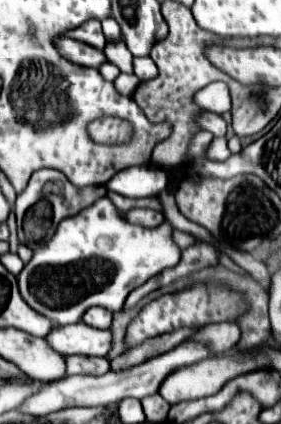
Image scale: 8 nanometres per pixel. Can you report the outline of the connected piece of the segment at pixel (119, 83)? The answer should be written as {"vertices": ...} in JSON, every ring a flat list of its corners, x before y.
{"vertices":[[119,73,119,77,113,83,121,95,131,95,139,85,139,79,133,73]]}

